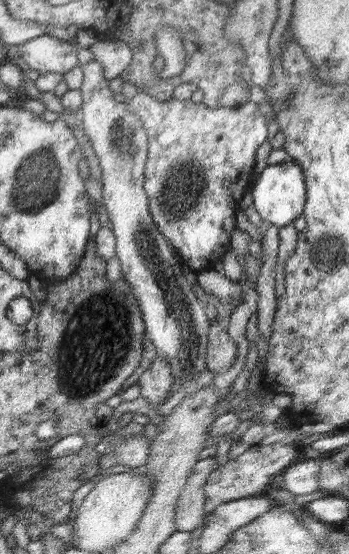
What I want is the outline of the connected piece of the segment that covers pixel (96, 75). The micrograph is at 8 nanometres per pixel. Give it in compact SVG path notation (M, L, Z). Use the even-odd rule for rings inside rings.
M91 61L79 66L83 70L84 79L81 85L81 98L83 105L79 110L82 117L85 135L89 137L92 148L99 158L99 167L102 169L101 193L102 205L105 205L109 219L113 225L113 234L116 239L116 259L121 261L121 277L133 288L133 294L139 300L139 310L147 329L146 337L151 339L157 356L163 357L173 371L173 377L186 388L185 394L191 396L200 391L197 384L197 375L206 369L205 357L207 355L207 333L211 327L211 320L207 316L206 305L203 299L197 298L190 283L181 272L181 267L176 267L176 260L169 248L169 240L161 234L157 224L151 218L149 210L149 197L143 188L145 181L145 163L149 139L143 121L137 114L132 113L124 104L117 102L109 88L109 80L105 79L105 71L97 61Z

